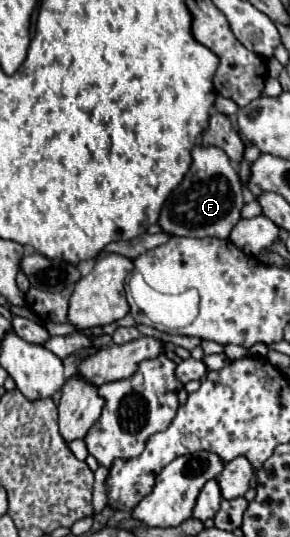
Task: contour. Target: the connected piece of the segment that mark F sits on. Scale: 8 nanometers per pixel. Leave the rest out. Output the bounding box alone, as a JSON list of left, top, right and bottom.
[158,147,244,239]

